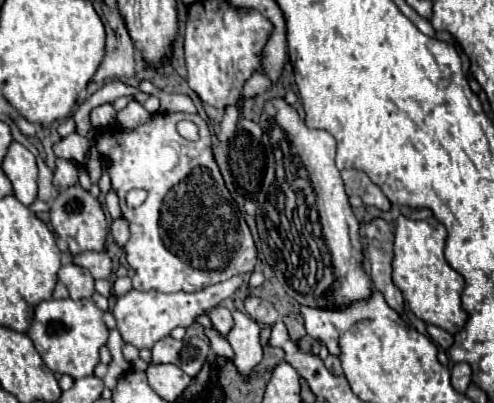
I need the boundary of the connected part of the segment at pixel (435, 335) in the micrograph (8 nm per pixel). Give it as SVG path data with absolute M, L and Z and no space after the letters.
M430 324L426 330L428 330L430 338L432 338L434 342L438 342L442 348L450 348L450 346L452 346L452 340L454 340L454 338L452 338L446 330L442 330L442 328L438 328L438 326L432 326L432 324Z

